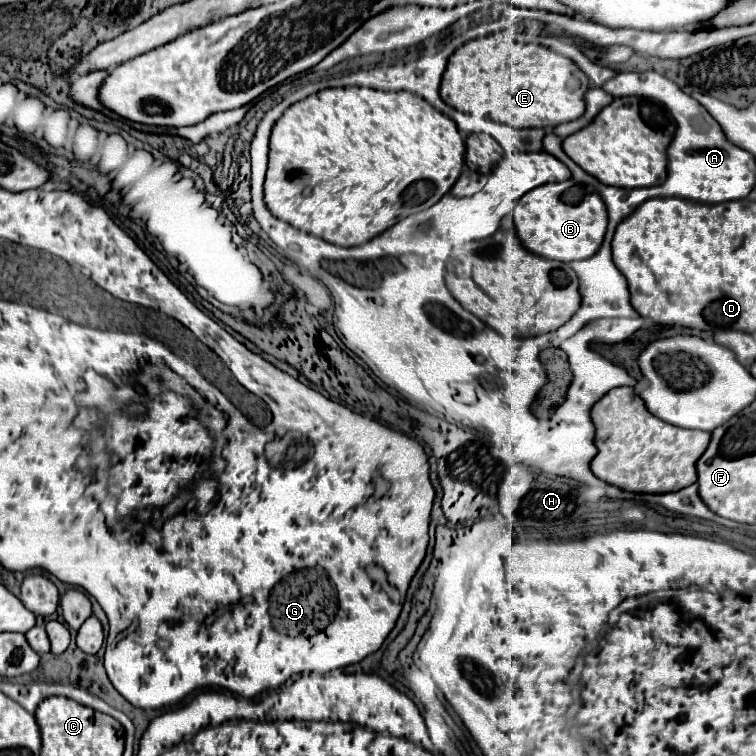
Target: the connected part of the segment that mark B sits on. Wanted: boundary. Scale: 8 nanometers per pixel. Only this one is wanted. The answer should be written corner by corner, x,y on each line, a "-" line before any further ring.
575,180
551,182
527,192
517,202
515,224
519,240
529,252
551,260
573,262
591,258
599,250
607,230
607,208
601,196
585,184
577,184

